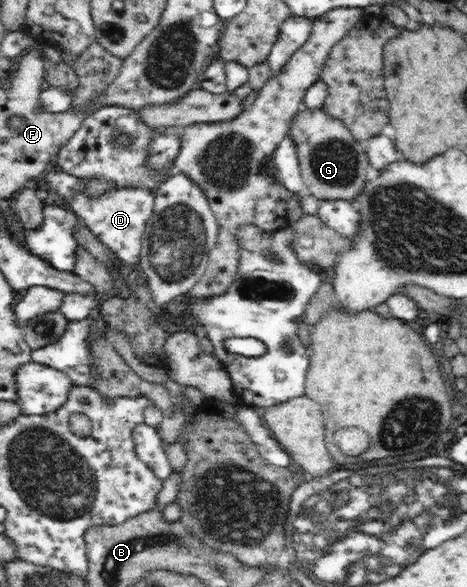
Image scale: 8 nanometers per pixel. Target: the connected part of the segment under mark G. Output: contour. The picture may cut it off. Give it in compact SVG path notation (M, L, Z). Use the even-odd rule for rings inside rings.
M322 108L315 111L300 109L288 131L295 142L301 176L306 192L324 200L354 202L371 176L365 144L354 138L346 123L333 119Z

